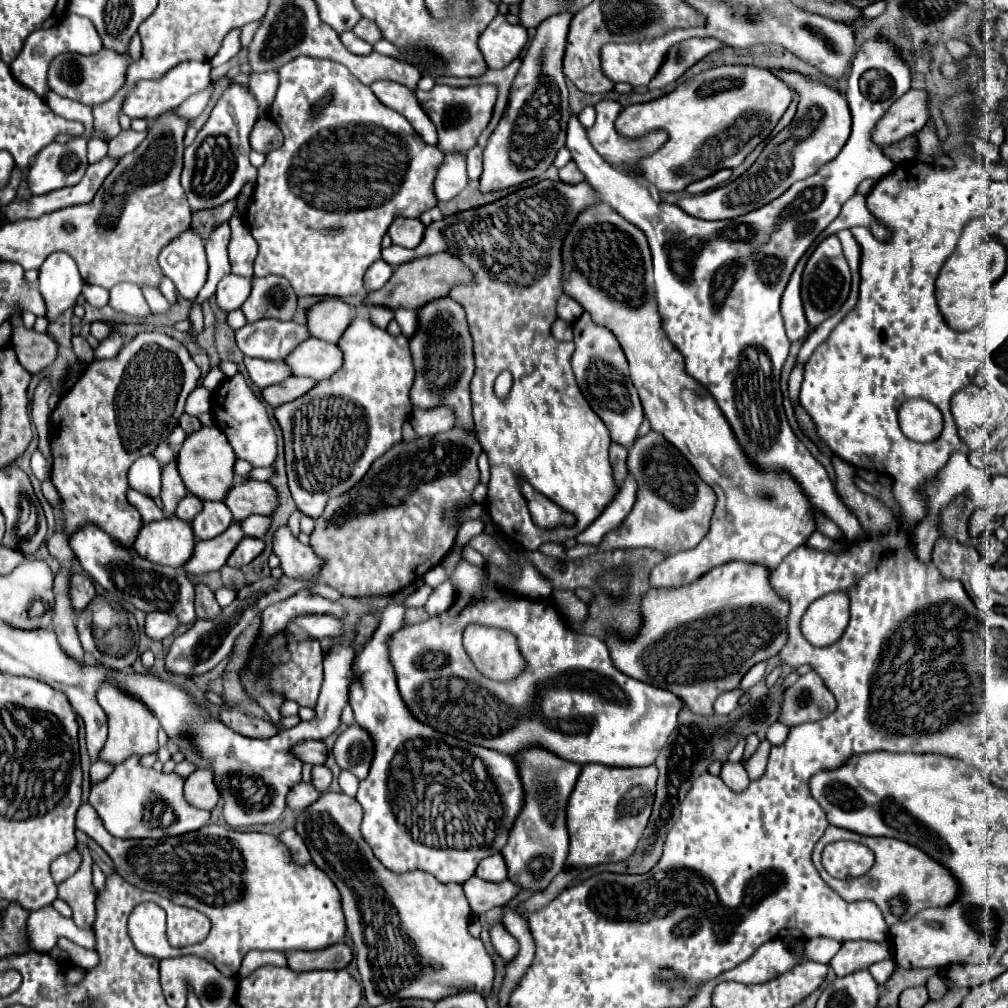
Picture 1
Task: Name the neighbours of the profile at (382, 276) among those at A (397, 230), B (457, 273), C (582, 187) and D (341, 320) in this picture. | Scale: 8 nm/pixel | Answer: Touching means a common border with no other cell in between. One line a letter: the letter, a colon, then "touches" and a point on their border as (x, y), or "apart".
A: apart
B: touches (384, 285)
C: touches (387, 262)
D: apart

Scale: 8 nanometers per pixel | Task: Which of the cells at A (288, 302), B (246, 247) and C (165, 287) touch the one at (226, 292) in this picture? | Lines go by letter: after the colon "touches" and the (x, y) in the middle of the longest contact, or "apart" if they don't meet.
A: touches (248, 295)
B: touches (240, 275)
C: apart

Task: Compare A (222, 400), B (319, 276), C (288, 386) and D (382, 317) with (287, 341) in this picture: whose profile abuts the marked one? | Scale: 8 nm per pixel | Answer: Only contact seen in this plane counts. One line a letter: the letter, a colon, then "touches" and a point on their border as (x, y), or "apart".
A: apart
B: apart
C: apart
D: apart

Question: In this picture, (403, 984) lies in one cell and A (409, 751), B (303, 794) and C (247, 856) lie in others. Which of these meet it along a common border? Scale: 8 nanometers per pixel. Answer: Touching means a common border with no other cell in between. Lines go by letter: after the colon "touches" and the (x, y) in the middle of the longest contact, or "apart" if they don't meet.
A: touches (383, 863)
B: touches (309, 804)
C: touches (336, 890)

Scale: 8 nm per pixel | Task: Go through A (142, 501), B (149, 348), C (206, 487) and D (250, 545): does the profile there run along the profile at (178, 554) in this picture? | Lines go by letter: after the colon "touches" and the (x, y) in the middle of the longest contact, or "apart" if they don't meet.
A: touches (153, 521)
B: touches (136, 535)
C: apart
D: apart

